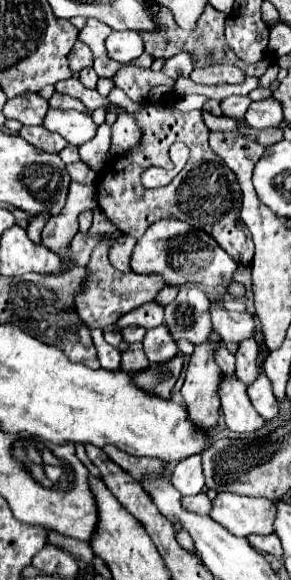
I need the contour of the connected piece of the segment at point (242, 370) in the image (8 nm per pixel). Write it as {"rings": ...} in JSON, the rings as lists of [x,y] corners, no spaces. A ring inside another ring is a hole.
{"rings":[[[245,339],[239,345],[237,351],[237,377],[239,381],[243,381],[245,385],[251,385],[259,375],[261,375],[261,367],[257,367],[257,343],[255,339]]]}

